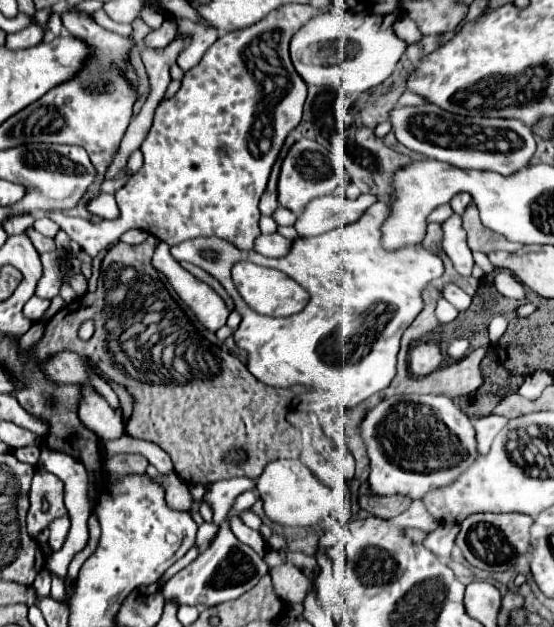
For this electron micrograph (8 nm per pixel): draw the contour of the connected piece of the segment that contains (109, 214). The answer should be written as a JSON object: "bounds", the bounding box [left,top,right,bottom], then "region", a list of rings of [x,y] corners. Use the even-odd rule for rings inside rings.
{"bounds":[87,188,117,218],"region":[[[99,188],[95,190],[93,198],[87,202],[87,210],[99,216],[99,218],[115,218],[117,216],[117,204],[113,194],[105,194]]]}

